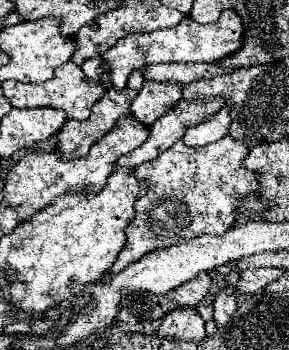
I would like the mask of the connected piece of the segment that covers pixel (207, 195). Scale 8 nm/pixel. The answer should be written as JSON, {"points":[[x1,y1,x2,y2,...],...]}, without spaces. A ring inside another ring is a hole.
{"points":[[231,136,215,144,187,146,177,142,165,150,159,158,135,168,135,176,149,184,149,190,139,198,135,208,135,222,127,226,127,244,117,262,107,274,123,270,127,262,135,262,141,254,157,248,171,246,175,242,189,242,201,234,225,234,233,226,233,210,249,192,259,190,259,176,253,170,243,168,243,158,249,148,241,142,233,142]]}

